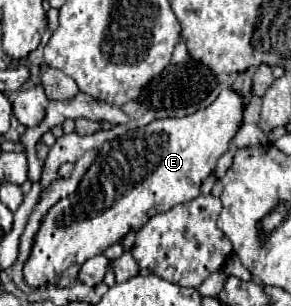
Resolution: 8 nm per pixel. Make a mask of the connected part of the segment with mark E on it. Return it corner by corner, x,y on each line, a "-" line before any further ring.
223,89
219,97
205,109
195,111
193,115
181,119
157,119
143,129
135,129
123,137
107,141
99,151
97,161
89,167
83,181
79,183
79,191
71,195
71,199
61,199
55,203
37,237
31,251
31,257
23,269
25,281
33,287
41,285
59,285
63,275
77,279
79,267
99,253
103,253
109,245
119,243
131,229
143,227
153,215
169,211
179,203
187,203
199,195
201,183
213,173
217,159
227,153
229,141
235,137
239,123
243,123
245,101
235,89

